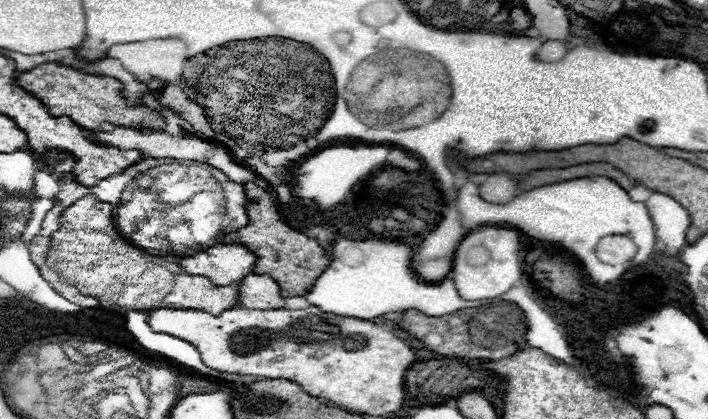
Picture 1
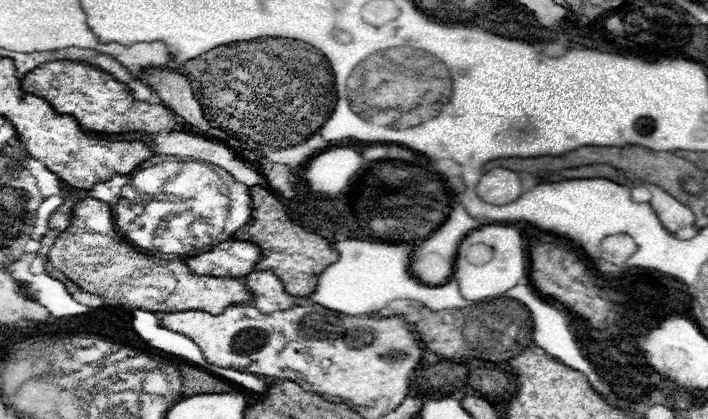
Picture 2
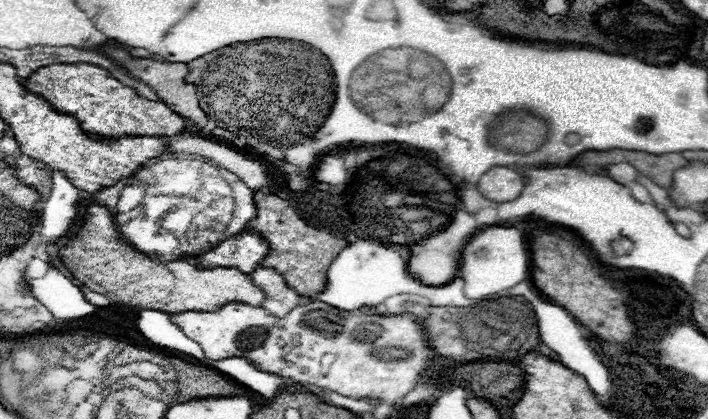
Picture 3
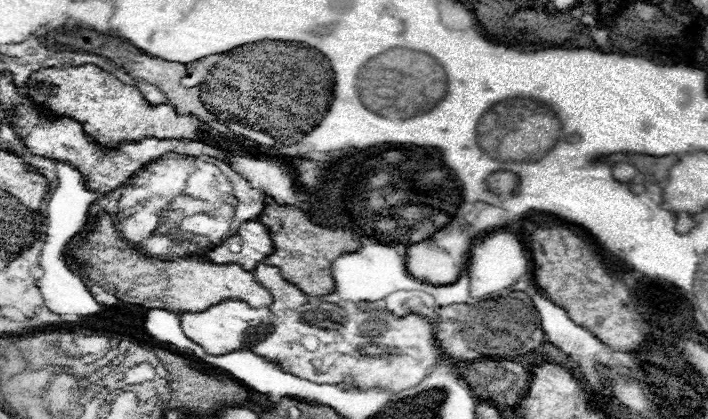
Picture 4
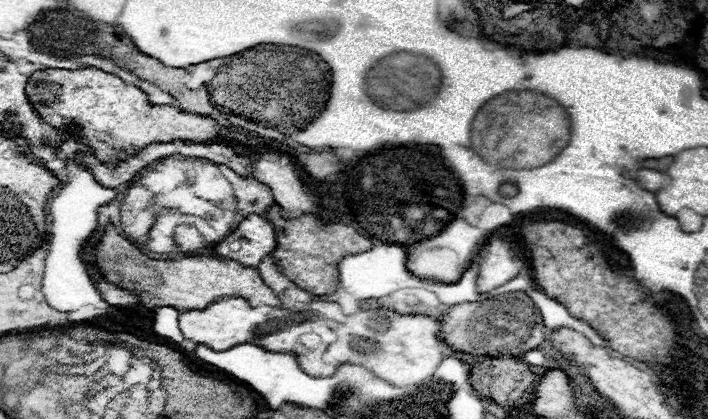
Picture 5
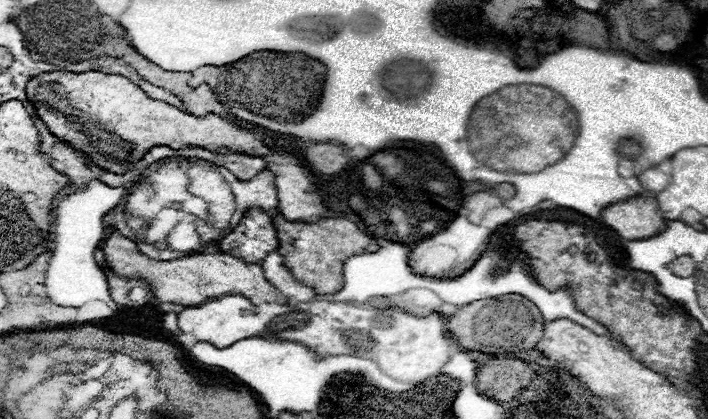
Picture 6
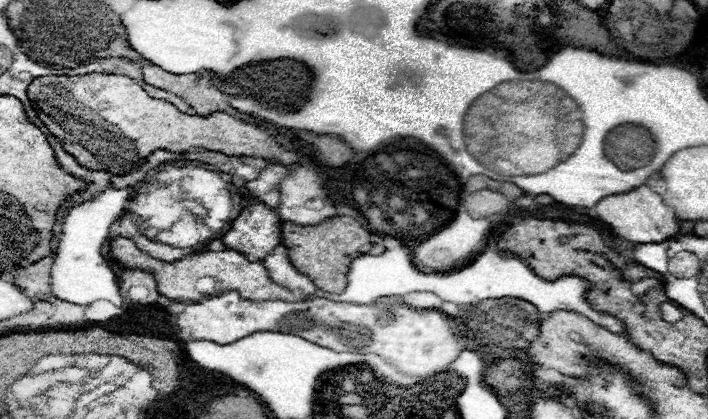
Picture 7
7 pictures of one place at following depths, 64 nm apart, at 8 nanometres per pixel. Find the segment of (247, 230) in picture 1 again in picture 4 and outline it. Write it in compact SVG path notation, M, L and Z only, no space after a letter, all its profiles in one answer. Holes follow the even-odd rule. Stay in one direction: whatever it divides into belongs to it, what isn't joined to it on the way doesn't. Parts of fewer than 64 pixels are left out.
M266 196L266 206L264 206L262 214L258 216L258 220L268 228L270 238L274 242L274 252L266 258L266 264L280 268L282 276L290 284L294 284L302 292L306 292L308 296L330 294L334 290L334 278L330 274L332 262L340 254L352 252L362 244L358 238L354 238L354 234L350 230L320 228L320 226L312 224L310 218L302 210L298 210L294 206L282 206L270 196Z

